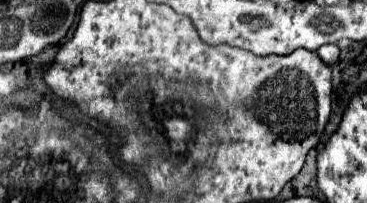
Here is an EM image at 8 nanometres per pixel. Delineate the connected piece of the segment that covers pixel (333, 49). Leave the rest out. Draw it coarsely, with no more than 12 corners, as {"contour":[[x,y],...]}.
{"contour":[[325,44],[317,50],[327,66],[339,58],[337,44]]}

